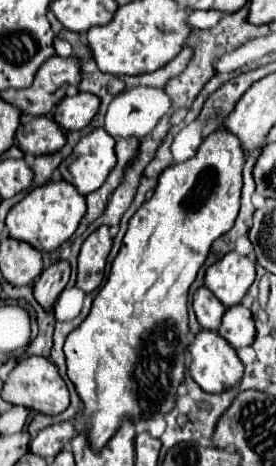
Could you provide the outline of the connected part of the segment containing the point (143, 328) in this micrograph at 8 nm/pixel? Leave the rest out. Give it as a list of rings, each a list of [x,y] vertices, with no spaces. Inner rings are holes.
[[[218,128],[204,138],[194,158],[168,166],[158,178],[154,196],[146,200],[130,218],[122,248],[112,262],[104,288],[92,302],[90,314],[66,338],[64,354],[68,376],[84,402],[84,420],[80,430],[88,434],[88,440],[96,450],[106,446],[108,438],[116,434],[126,416],[140,422],[158,412],[166,414],[174,406],[176,388],[184,380],[190,344],[186,338],[188,288],[204,264],[212,242],[226,234],[238,216],[244,162],[246,158],[238,136],[234,136],[228,128]]]

